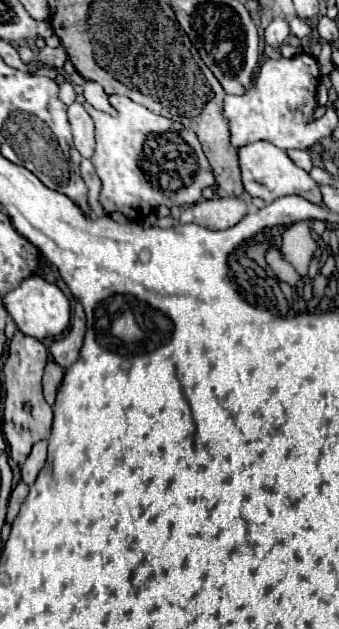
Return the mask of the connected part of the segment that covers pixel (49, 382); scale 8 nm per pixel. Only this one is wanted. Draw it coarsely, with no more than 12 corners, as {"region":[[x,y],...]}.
{"region":[[49,361],[43,375],[43,393],[49,405],[63,379],[63,367]]}

